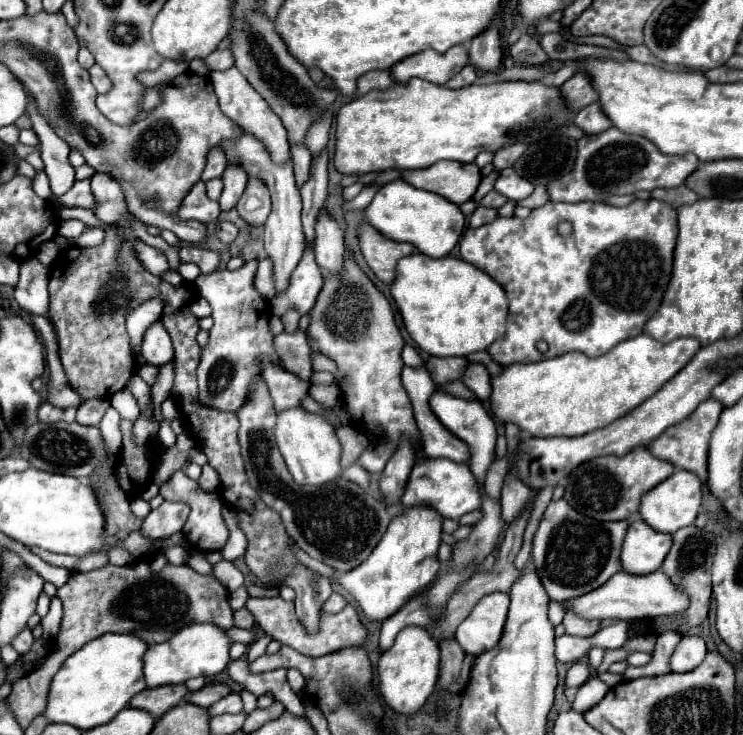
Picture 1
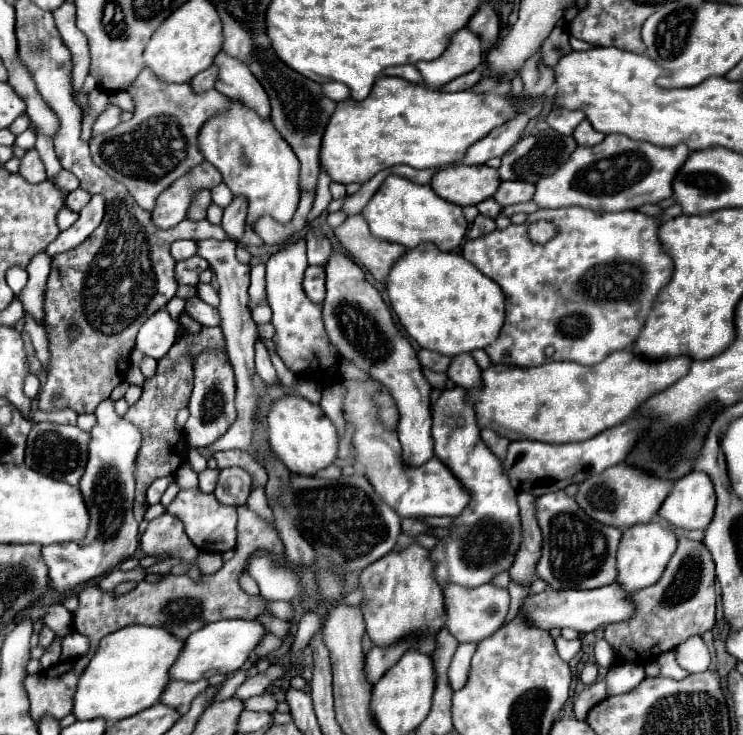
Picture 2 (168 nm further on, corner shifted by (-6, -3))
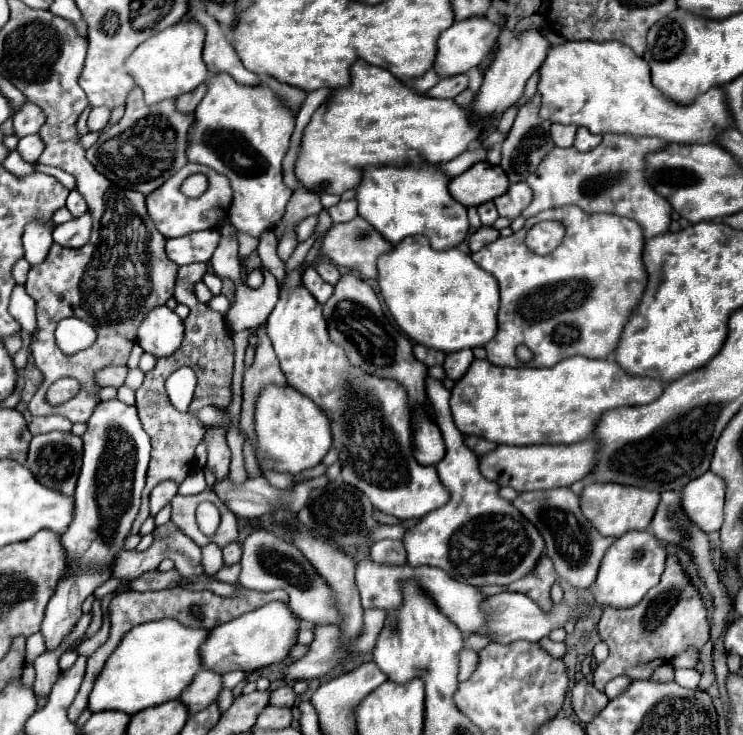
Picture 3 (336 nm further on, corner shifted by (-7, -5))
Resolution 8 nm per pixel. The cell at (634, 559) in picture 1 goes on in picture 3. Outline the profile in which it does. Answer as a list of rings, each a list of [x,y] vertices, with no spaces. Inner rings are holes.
[[[630,531],[616,539],[606,557],[602,559],[598,581],[594,583],[594,597],[600,605],[614,607],[630,607],[636,605],[662,577],[662,569],[666,563],[666,549],[650,531]]]

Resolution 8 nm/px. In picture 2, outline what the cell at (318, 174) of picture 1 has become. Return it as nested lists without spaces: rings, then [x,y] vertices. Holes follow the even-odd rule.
[[[309,231],[307,233],[307,257],[309,257],[309,265],[319,265],[325,267],[325,263],[329,261],[331,255],[331,243],[327,241],[327,237],[319,231]]]

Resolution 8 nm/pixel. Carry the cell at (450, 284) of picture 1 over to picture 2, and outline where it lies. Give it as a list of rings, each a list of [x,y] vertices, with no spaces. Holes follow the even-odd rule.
[[[419,243],[419,247],[405,251],[397,259],[395,267],[387,275],[387,293],[395,315],[399,317],[405,331],[425,349],[437,351],[441,355],[455,357],[459,353],[471,353],[475,349],[485,349],[491,345],[503,327],[505,319],[505,295],[501,287],[483,275],[473,263],[463,259],[457,253],[439,251],[435,243]]]

